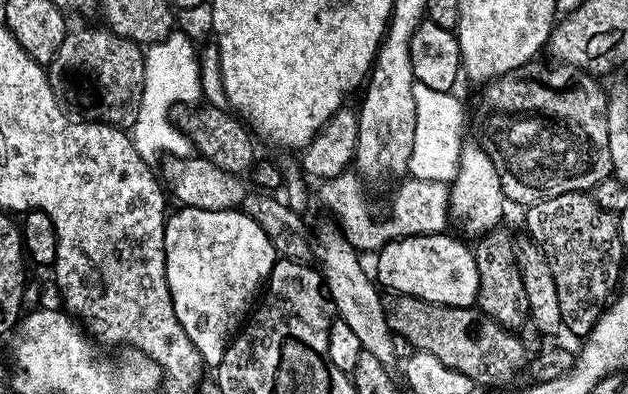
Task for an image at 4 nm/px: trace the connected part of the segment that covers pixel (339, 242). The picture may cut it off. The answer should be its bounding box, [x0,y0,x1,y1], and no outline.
[316,226,399,369]

